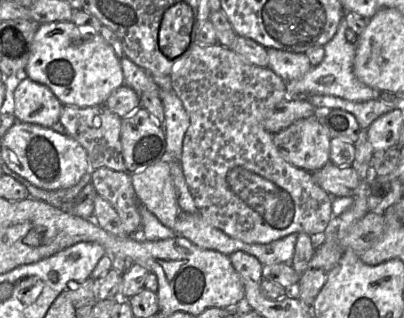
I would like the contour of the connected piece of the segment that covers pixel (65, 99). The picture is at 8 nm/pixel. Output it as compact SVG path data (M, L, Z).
M72 21L39 25L24 74L46 85L65 106L105 105L111 93L124 85L120 58L99 32L79 27Z

